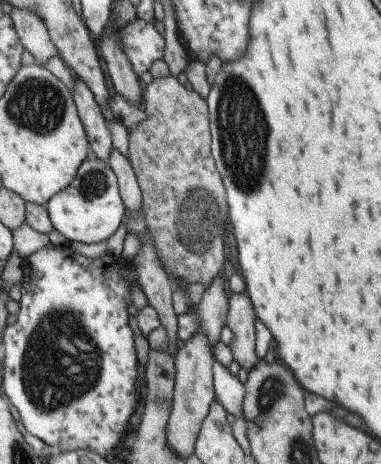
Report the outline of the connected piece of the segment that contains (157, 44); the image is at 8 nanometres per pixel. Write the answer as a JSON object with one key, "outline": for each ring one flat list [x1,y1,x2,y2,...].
{"outline":[[135,18,125,27,119,28,116,31,118,32,116,37,120,39,120,45,123,48,124,54,131,64,133,73,138,78,142,73,148,71,153,61,162,59,164,54,164,39,155,31,153,24]]}

